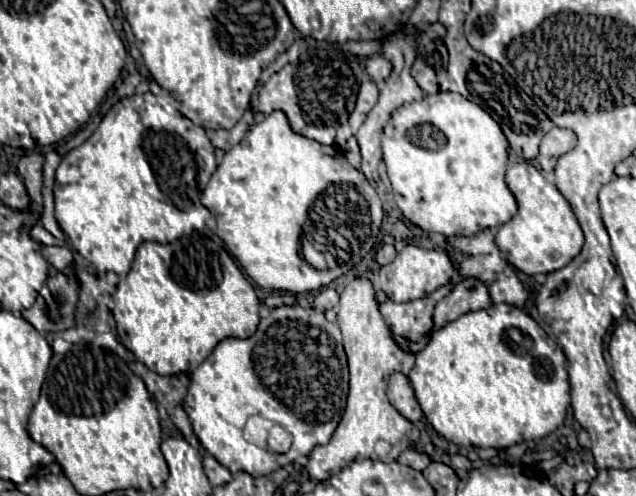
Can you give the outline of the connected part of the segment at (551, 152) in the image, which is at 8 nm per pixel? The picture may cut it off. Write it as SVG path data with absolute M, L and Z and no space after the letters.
M552 128L540 142L540 154L538 154L538 162L542 166L544 172L552 172L554 168L554 160L560 158L562 154L566 154L568 150L572 150L576 146L576 136L572 130L564 130L564 128Z

